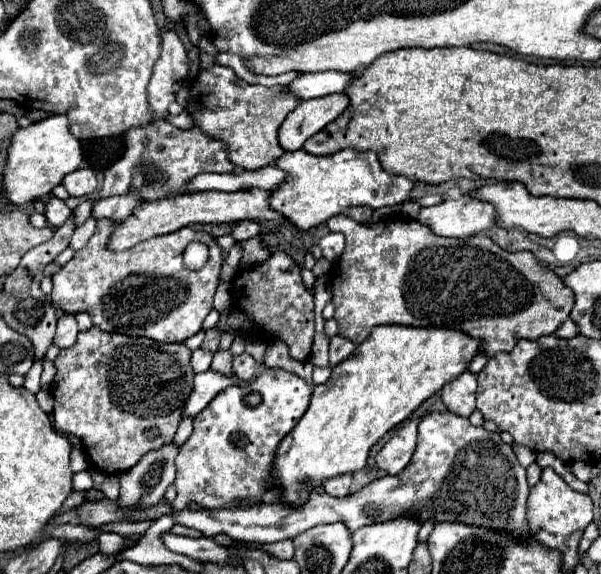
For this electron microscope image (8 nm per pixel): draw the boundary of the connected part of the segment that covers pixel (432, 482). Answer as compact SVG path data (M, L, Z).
M430 412L426 414L418 424L418 446L412 456L412 462L396 476L384 476L370 484L366 484L356 494L350 494L348 498L332 498L328 494L312 494L310 500L304 506L286 506L286 504L256 504L248 508L224 508L224 510L182 510L174 512L168 502L160 502L160 506L154 506L152 510L136 510L136 514L124 514L120 512L118 504L110 500L100 502L84 502L80 504L80 516L78 522L84 526L102 526L108 522L138 522L138 520L158 520L164 514L172 514L178 524L184 524L188 528L200 530L204 536L216 536L226 534L234 540L242 542L256 542L256 544L272 544L288 538L296 538L300 532L328 522L342 522L350 532L356 532L362 526L394 520L400 516L406 518L418 518L420 522L436 520L436 522L462 522L470 526L484 526L496 532L506 532L514 538L528 540L530 528L526 522L526 498L528 498L530 486L526 482L526 470L518 464L516 454L512 446L504 444L498 434L488 432L486 428L476 428L468 422L468 418L450 414L450 412Z

